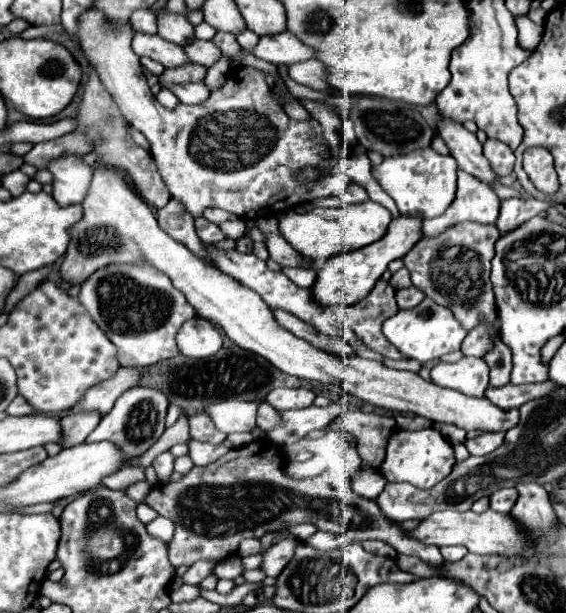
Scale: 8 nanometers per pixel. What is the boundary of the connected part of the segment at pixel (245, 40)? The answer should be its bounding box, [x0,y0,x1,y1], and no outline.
[236,29,258,49]

